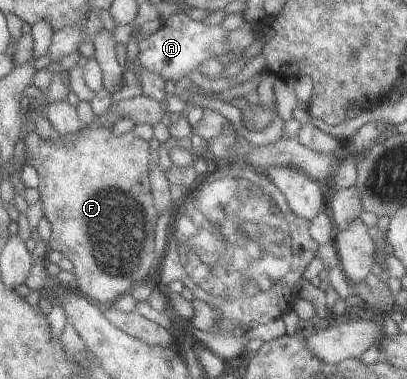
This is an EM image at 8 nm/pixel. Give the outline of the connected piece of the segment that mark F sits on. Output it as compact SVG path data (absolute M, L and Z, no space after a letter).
M92 121L87 126L83 126L71 134L60 135L53 132L46 139L41 139L35 131L31 131L24 137L24 140L25 162L30 164L38 174L36 189L39 191L42 216L49 221L49 225L52 228L49 241L45 244L46 247L54 251L59 251L64 259L71 262L73 266L72 273L75 275L72 288L79 289L85 297L88 297L91 301L101 303L103 307L110 306L118 298L130 293L135 285L144 283L147 280L145 275L147 275L147 271L151 269L151 263L153 263L153 233L159 227L159 223L157 221L157 213L153 209L148 187L149 163L151 162L151 150L148 141L141 140L130 132L123 133L122 135L114 135L111 133L111 127L98 125L97 121Z

